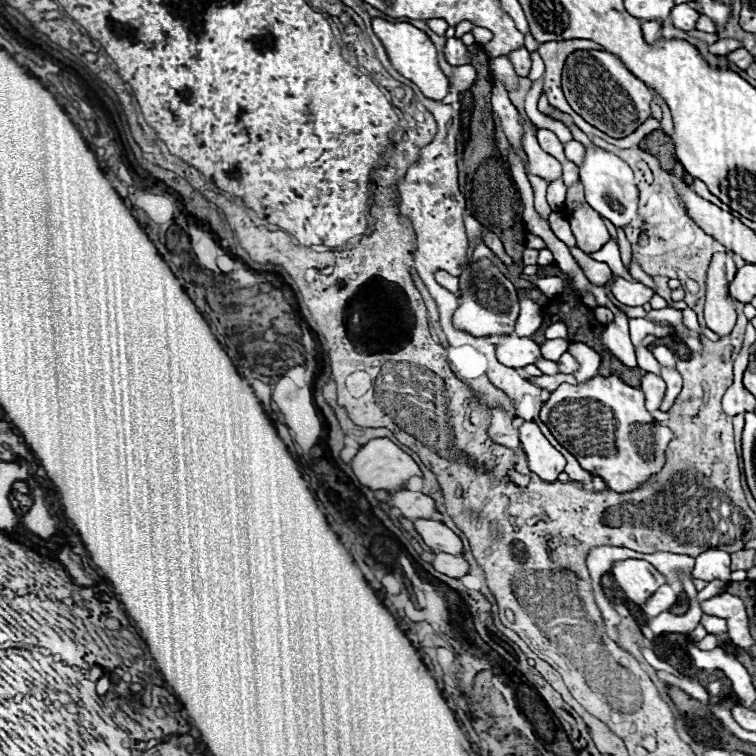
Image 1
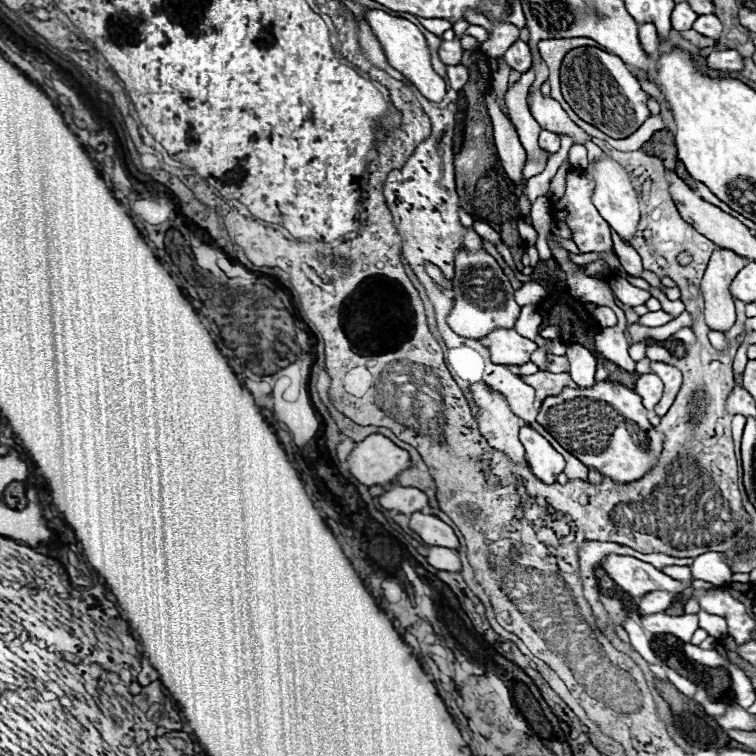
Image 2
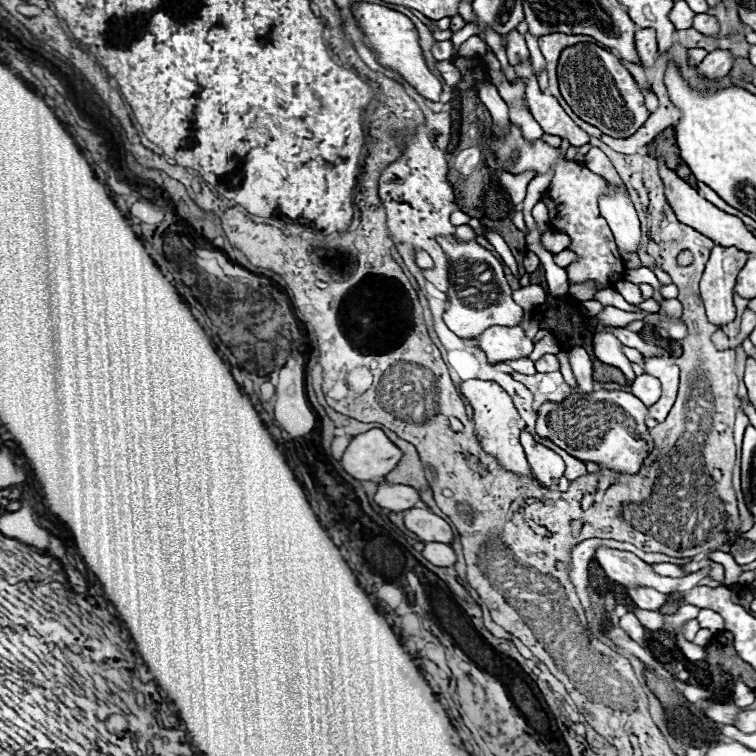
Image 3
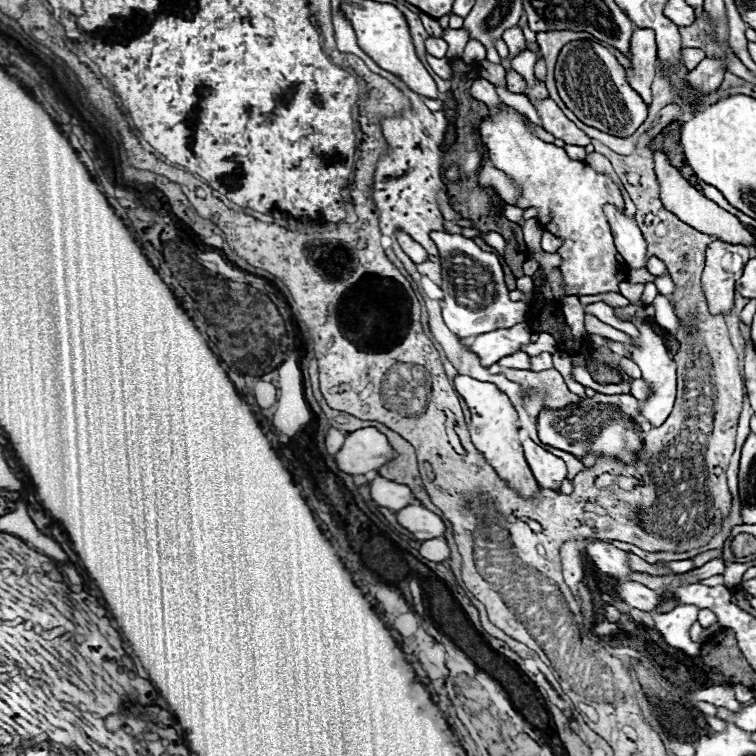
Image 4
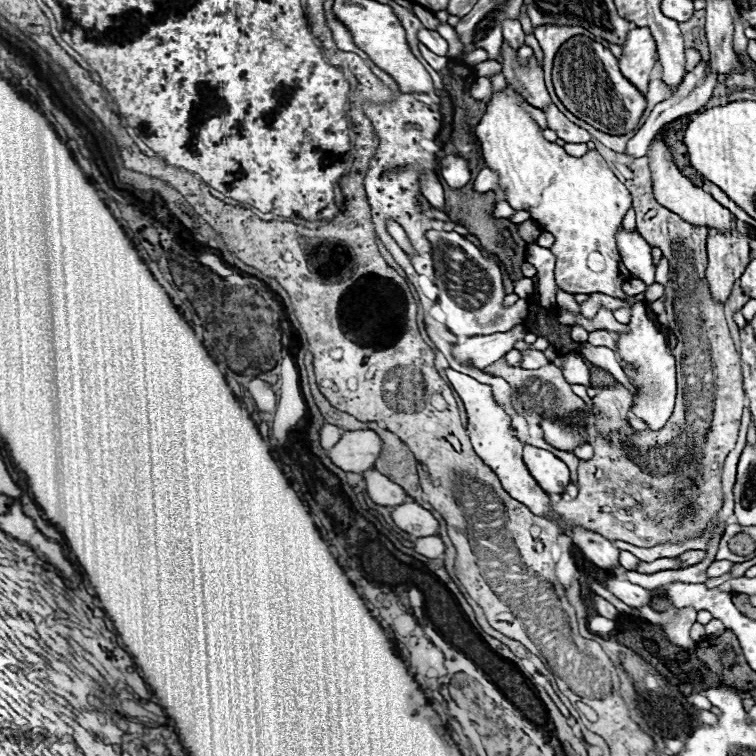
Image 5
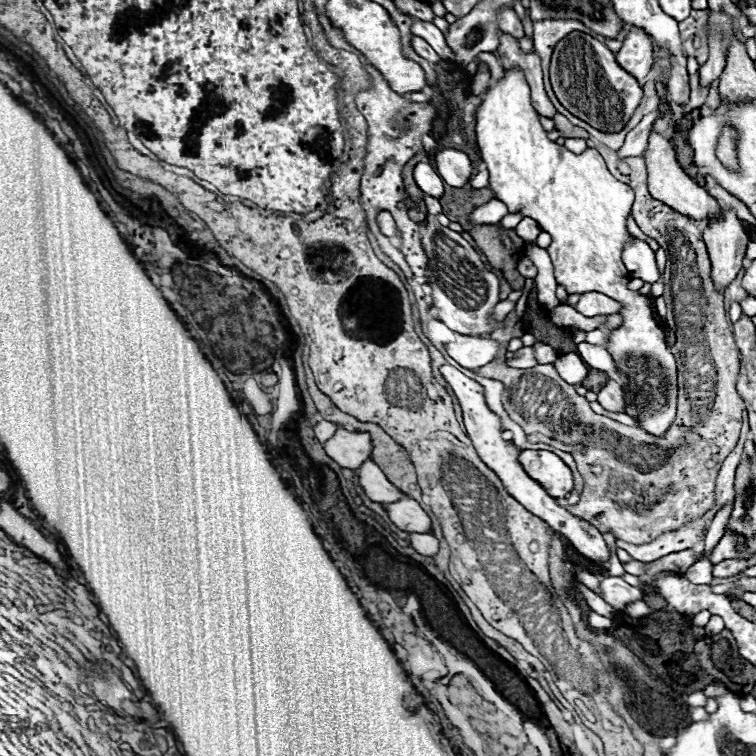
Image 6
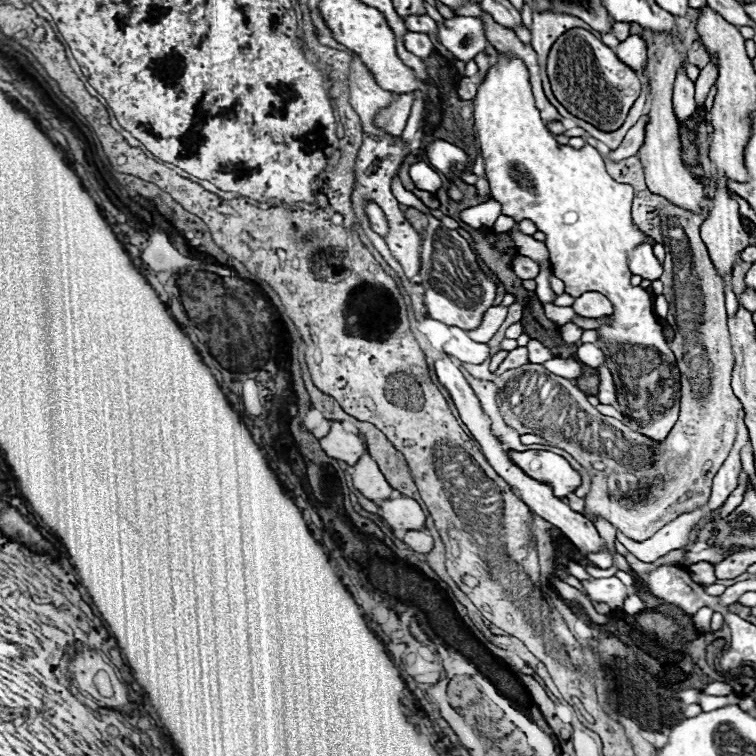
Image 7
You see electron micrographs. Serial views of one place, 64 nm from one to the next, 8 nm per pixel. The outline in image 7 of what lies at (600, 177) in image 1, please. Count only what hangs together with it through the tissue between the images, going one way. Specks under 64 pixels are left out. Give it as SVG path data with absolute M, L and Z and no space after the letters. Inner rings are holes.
M640 244L640 248L636 248L630 256L630 270L632 274L638 274L646 280L658 280L662 276L662 264L658 262L658 258L652 252L652 244Z

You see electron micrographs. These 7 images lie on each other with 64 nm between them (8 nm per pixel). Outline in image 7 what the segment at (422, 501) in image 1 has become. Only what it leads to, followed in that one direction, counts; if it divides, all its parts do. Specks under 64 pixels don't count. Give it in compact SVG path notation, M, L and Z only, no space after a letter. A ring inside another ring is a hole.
M360 456L360 460L350 466L352 472L352 484L370 500L386 500L394 496L394 488L386 482L382 472L378 470L378 464L368 456Z

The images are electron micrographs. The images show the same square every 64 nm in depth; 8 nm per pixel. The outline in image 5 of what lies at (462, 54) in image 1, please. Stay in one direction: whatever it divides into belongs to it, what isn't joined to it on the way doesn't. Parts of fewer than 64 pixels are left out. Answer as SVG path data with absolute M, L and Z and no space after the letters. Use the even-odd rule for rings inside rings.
M420 28L418 30L418 40L422 44L426 44L432 52L436 52L438 56L448 56L448 42L436 32L436 30L428 30L428 28Z

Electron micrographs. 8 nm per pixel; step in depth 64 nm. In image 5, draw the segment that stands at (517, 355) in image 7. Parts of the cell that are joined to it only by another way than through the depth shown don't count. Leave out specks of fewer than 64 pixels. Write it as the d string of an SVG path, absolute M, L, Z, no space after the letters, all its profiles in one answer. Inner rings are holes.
M522 350L522 360L520 360L522 368L536 370L536 368L542 368L544 364L548 364L548 360L540 350Z

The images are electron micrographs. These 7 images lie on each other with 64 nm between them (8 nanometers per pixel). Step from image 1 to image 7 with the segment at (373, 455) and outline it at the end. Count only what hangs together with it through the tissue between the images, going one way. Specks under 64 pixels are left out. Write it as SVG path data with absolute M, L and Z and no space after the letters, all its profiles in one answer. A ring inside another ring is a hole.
M332 422L330 432L320 438L324 452L330 458L344 460L346 464L356 464L356 460L366 452L366 442L360 434L346 432L340 422Z

